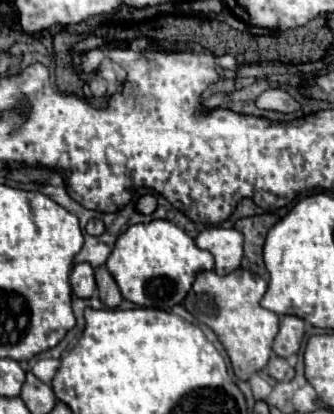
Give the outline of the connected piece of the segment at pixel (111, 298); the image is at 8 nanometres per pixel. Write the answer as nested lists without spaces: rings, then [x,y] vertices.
[[[99,266],[95,268],[95,282],[97,282],[97,290],[99,290],[99,298],[105,306],[109,308],[115,308],[121,304],[123,296],[113,280],[113,276],[109,274],[109,270],[105,266]]]

